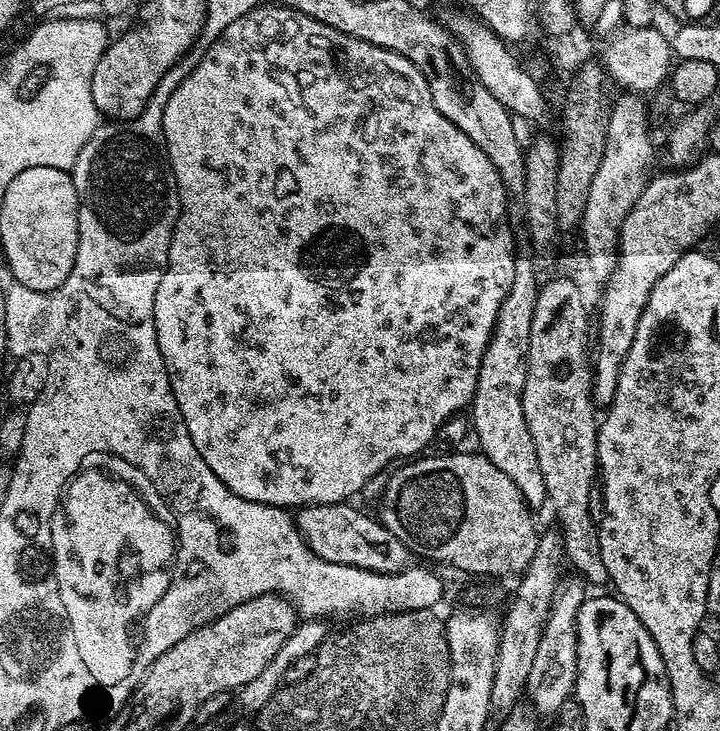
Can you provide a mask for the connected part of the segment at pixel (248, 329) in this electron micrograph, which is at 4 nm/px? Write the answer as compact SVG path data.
M257 6L242 18L230 22L226 30L208 48L208 52L194 66L194 70L170 94L166 102L166 110L162 114L162 130L164 131L164 146L168 149L168 164L172 168L172 177L176 179L176 189L180 195L180 216L172 231L172 241L168 251L168 264L160 273L158 294L154 294L154 330L158 338L158 350L164 359L168 371L168 381L172 387L174 398L178 402L178 410L184 419L186 430L206 466L218 474L218 478L236 496L244 500L270 504L273 508L299 510L309 504L343 504L351 501L352 495L360 494L366 482L376 475L383 473L391 460L404 462L417 454L423 453L428 443L437 439L437 432L452 416L463 413L471 405L472 395L476 393L476 383L480 373L480 363L492 333L496 331L496 320L502 310L502 302L510 294L514 282L514 262L518 255L518 240L512 237L514 231L508 214L508 192L504 189L502 178L494 168L494 162L466 138L450 118L446 118L434 106L434 98L428 89L424 75L417 70L414 62L402 58L402 54L394 54L385 48L374 46L370 42L362 42L353 36L342 34L337 28L326 26L314 18L293 8L277 6L263 8Z

